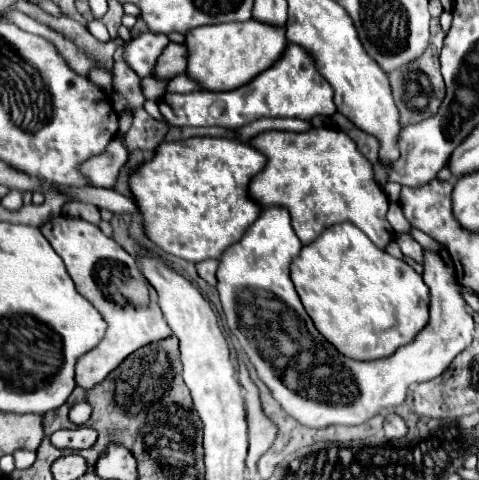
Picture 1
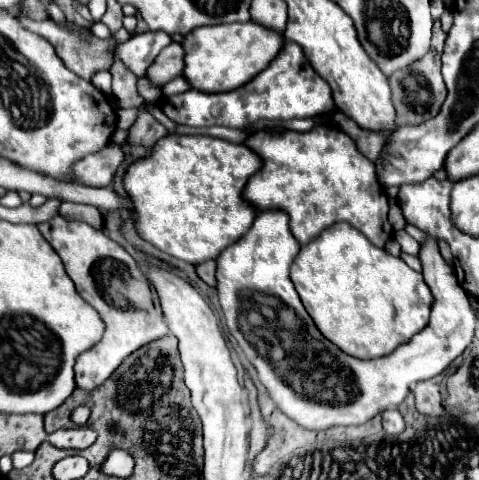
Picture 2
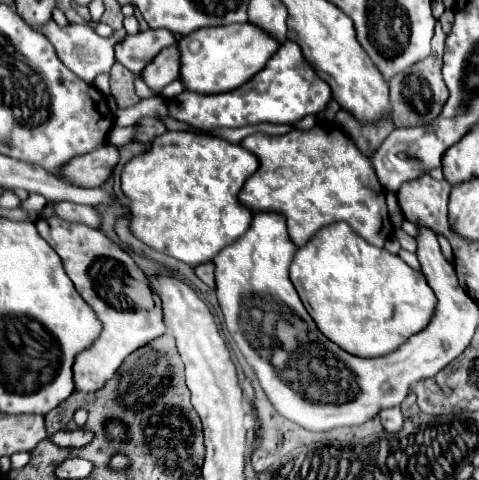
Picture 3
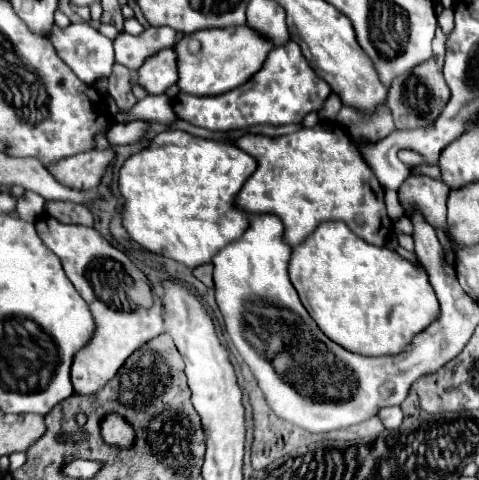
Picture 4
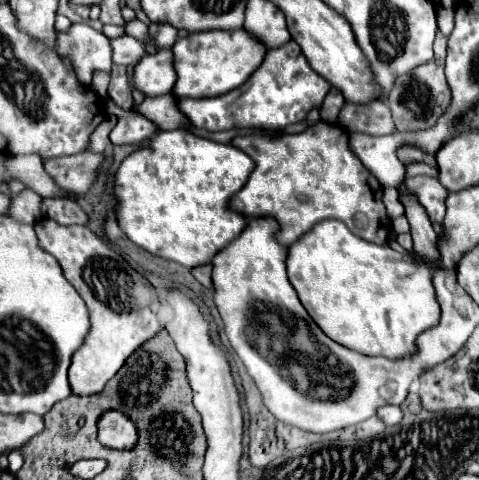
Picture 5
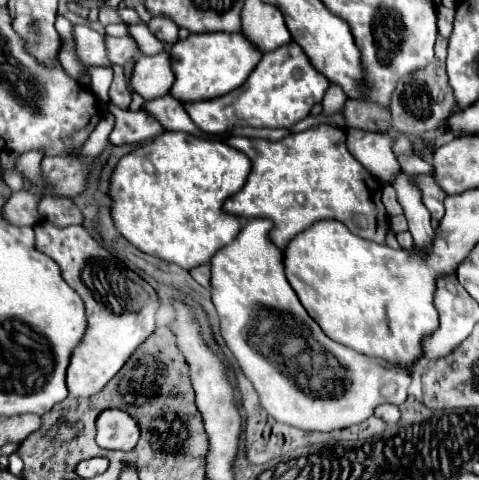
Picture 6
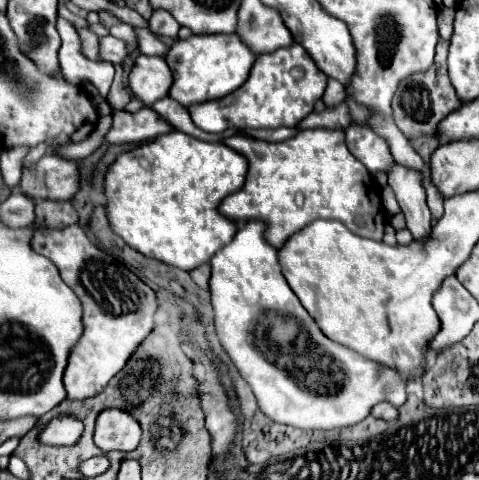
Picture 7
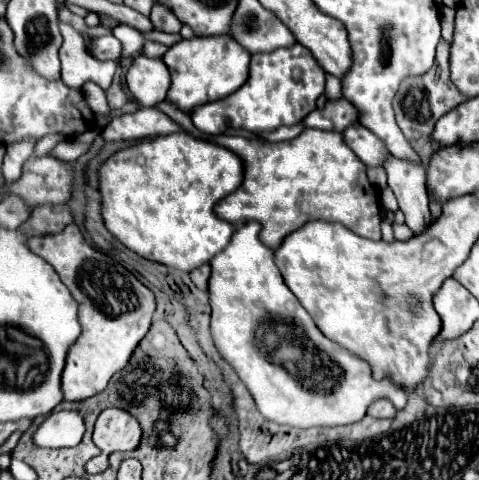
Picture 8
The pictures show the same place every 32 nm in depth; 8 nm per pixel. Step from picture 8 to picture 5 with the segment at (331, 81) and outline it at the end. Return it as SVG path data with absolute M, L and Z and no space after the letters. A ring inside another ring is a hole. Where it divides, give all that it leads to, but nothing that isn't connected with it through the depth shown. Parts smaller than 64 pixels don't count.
M331 88L321 106L321 120L328 123L335 122L344 103L345 100L342 93L335 88Z

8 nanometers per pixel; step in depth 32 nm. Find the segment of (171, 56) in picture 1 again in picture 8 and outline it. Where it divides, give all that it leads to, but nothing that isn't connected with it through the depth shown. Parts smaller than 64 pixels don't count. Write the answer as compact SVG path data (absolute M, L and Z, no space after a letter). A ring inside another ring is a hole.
M140 54L134 58L134 64L126 74L126 84L140 106L156 106L166 98L170 72L162 58L148 58Z

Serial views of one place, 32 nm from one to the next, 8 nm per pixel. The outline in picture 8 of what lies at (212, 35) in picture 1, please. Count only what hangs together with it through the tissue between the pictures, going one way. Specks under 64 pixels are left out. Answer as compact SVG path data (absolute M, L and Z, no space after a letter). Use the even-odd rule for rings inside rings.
M192 36L190 40L180 40L164 54L164 62L172 76L172 86L168 90L168 100L180 110L190 112L194 106L226 98L236 92L248 78L252 54L242 48L232 36Z

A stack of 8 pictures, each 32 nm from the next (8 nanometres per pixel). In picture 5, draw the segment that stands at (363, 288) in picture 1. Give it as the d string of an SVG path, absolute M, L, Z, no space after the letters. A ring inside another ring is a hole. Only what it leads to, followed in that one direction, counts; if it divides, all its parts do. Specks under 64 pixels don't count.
M324 220L316 224L308 236L302 236L296 244L292 244L286 266L290 284L322 332L334 342L360 354L404 358L408 352L414 352L416 336L426 328L436 326L440 318L440 308L432 286L432 272L422 260L400 254L390 246L366 242L354 236L346 224L338 220Z

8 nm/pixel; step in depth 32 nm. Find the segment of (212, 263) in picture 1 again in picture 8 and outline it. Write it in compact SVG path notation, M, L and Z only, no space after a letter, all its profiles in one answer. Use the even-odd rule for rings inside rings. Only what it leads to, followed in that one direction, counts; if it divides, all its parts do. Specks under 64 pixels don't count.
M204 264L204 266L196 268L196 270L192 270L190 278L200 290L206 290L208 288L208 278L210 278L210 264Z

